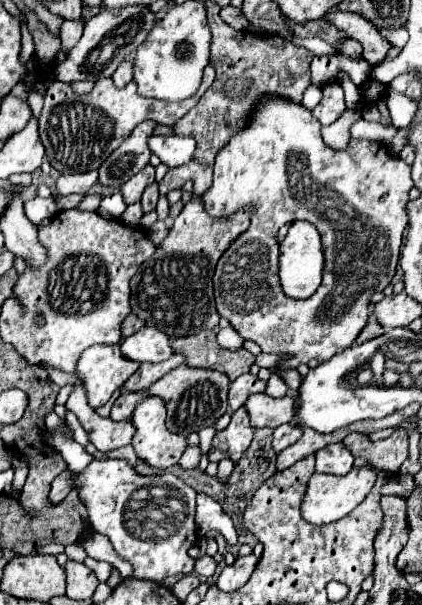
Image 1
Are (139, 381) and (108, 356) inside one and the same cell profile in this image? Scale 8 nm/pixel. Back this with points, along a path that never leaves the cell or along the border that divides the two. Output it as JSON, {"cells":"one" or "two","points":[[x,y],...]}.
{"cells":"two","points":[[123,389],[125,383],[131,378],[131,375],[133,375],[133,373],[136,373],[139,370],[140,364]]}

